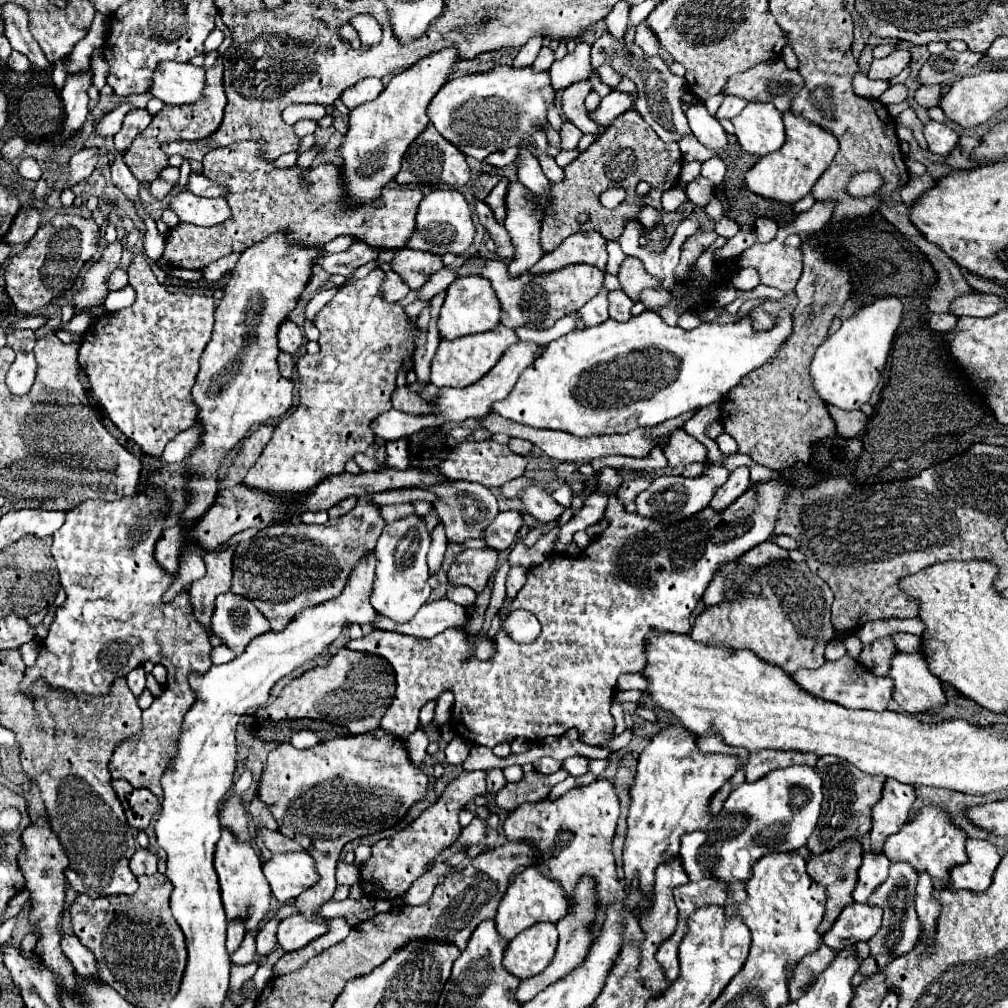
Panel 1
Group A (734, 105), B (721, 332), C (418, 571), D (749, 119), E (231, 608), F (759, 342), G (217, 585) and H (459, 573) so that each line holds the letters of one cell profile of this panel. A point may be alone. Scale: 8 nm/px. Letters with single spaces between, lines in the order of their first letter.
A
B F
C
D
E
G
H

